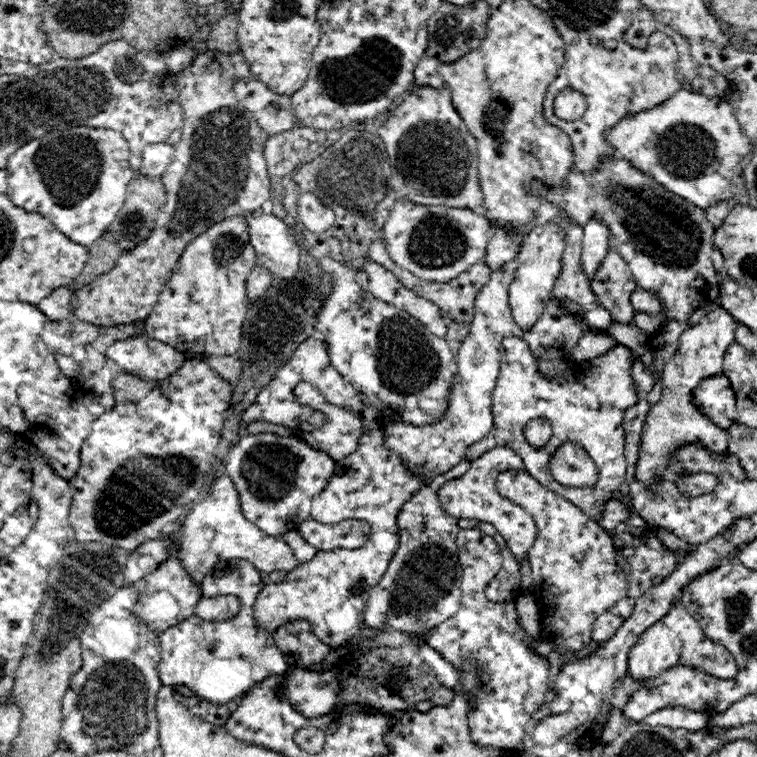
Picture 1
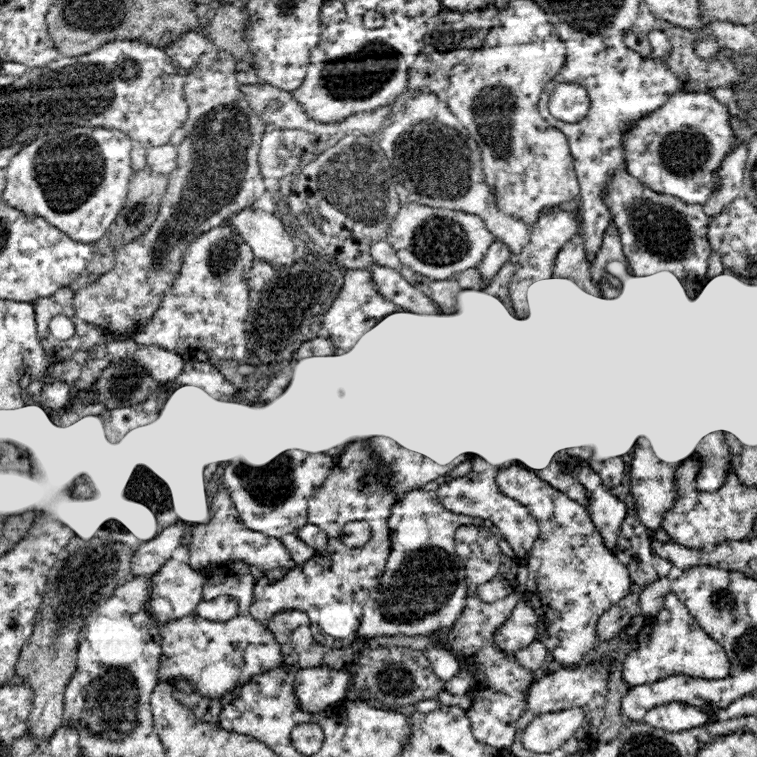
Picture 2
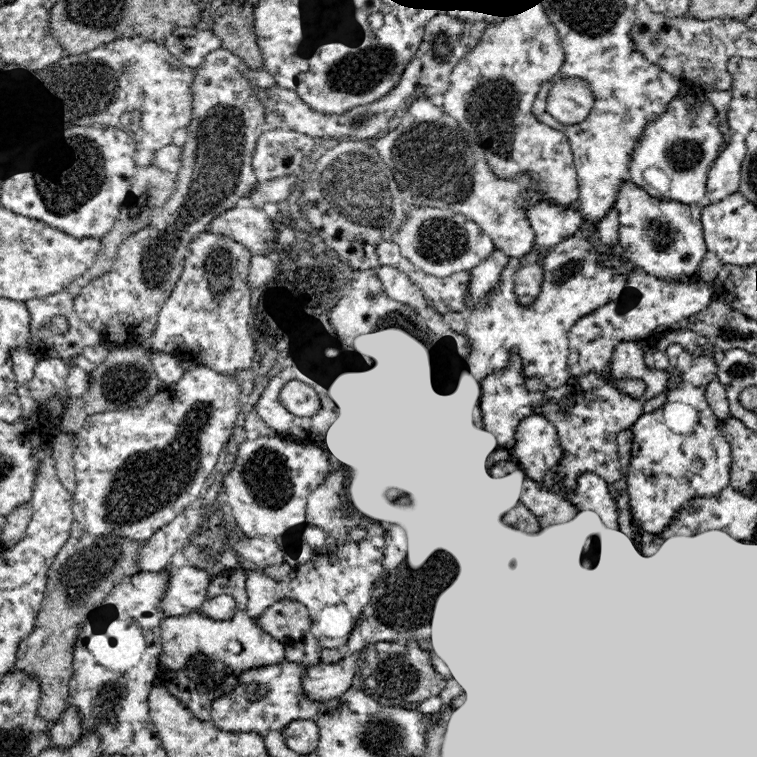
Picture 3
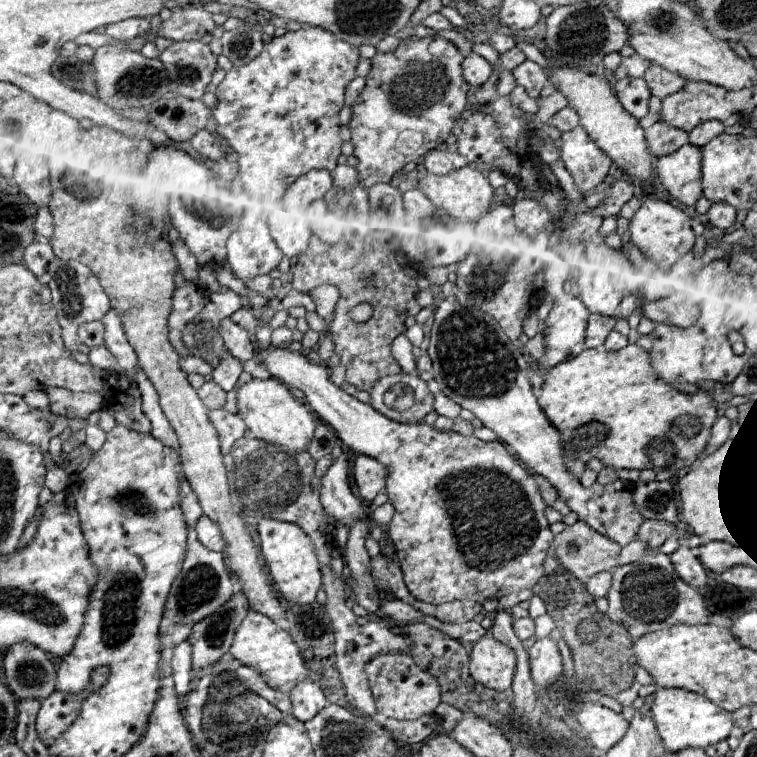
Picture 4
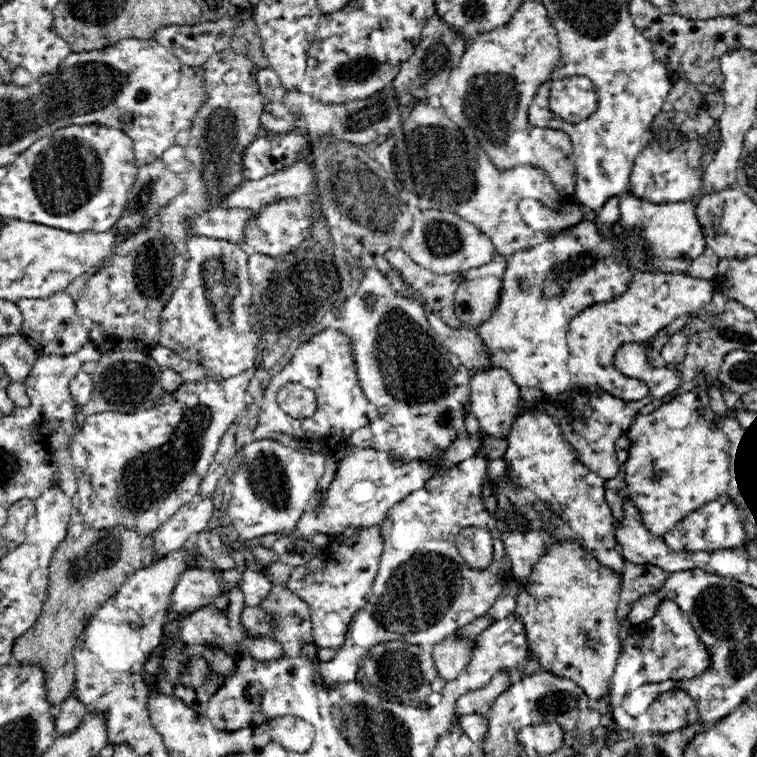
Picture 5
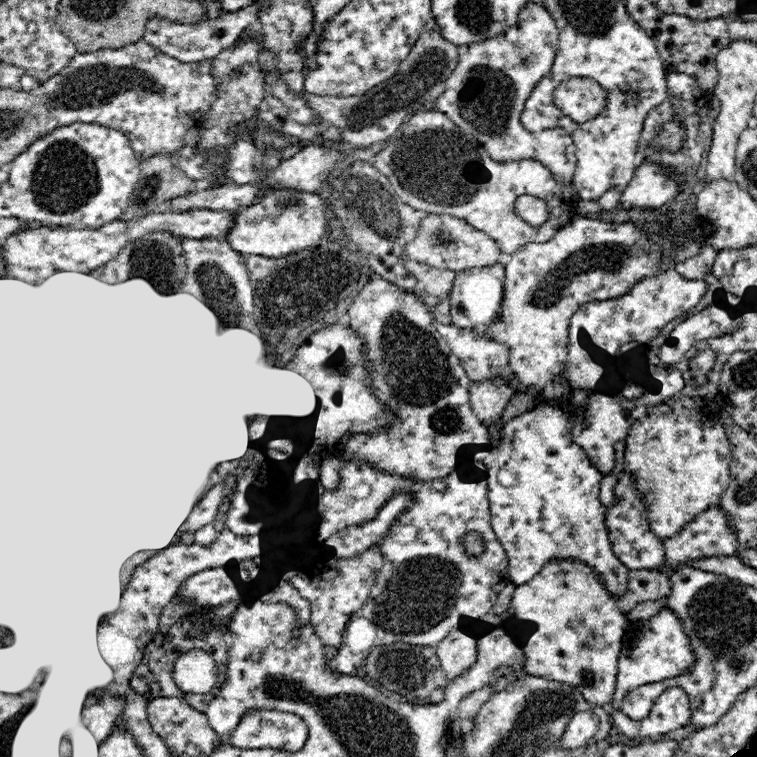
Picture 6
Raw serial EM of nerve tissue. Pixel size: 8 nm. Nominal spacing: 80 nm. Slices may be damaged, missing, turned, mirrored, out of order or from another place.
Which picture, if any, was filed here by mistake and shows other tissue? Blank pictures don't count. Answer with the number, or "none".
4

